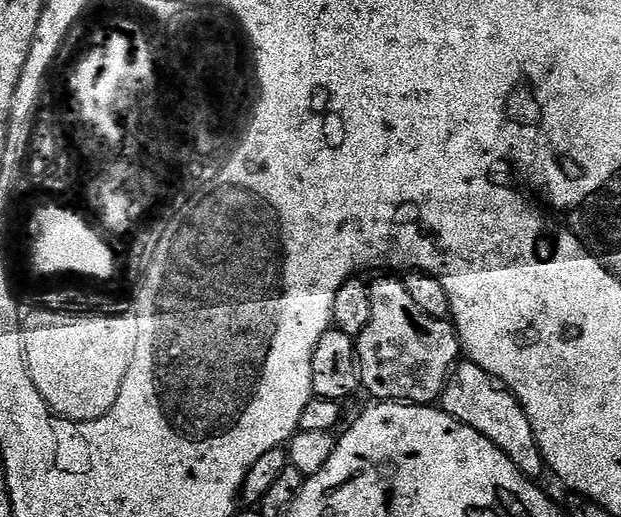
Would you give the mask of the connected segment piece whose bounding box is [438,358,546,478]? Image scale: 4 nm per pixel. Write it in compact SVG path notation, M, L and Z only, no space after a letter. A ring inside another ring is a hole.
M467 358L461 359L449 374L438 404L446 414L458 418L458 422L478 430L482 438L490 438L490 442L494 442L494 446L498 446L498 450L502 450L502 454L506 454L506 458L510 458L524 476L540 478L540 475L545 475L546 465L534 438L530 418L526 418L516 395L501 386L489 372L482 370L482 366Z

